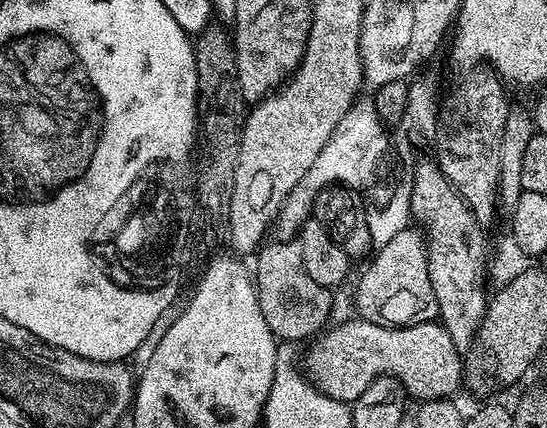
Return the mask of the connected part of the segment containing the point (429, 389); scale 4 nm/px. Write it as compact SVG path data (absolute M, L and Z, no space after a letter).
M348 319L332 324L315 342L315 350L308 355L307 365L305 364L306 376L315 388L344 403L353 403L362 395L365 387L372 385L378 377L388 375L397 378L406 389L408 398L415 400L416 397L416 402L419 403L454 398L459 385L461 389L464 384L464 358L457 351L449 331L438 320L393 326L378 325L370 319Z

